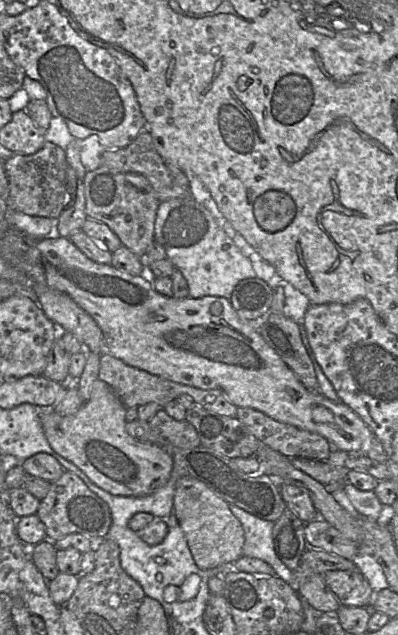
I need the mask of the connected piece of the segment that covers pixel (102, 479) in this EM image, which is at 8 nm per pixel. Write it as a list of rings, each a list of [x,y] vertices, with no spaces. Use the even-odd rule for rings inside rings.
[[[97,378],[89,399],[75,414],[62,416],[53,408],[40,409],[40,420],[51,448],[76,465],[95,485],[113,495],[141,497],[169,480],[173,459],[162,447],[138,441],[127,433],[126,408],[113,389]]]

